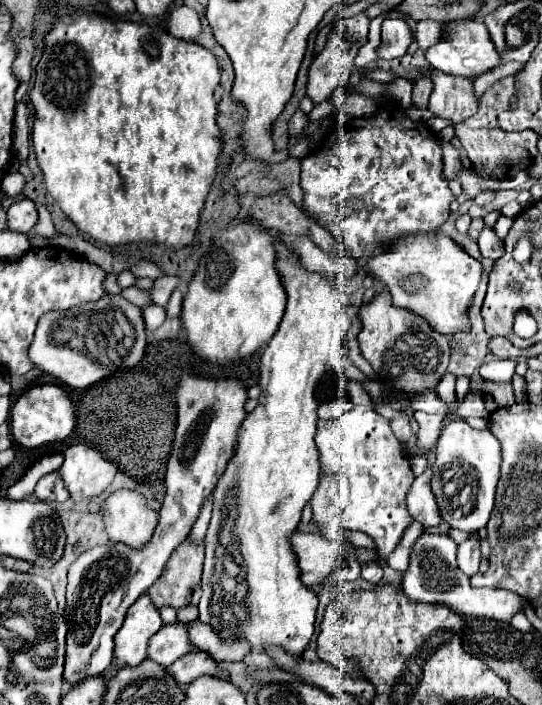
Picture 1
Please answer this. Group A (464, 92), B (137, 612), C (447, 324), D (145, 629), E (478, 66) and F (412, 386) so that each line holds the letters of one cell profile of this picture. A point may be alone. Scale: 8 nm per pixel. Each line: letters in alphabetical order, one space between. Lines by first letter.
A
B D
C
E
F

